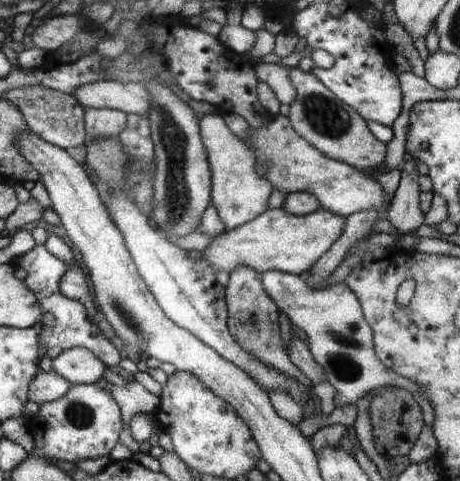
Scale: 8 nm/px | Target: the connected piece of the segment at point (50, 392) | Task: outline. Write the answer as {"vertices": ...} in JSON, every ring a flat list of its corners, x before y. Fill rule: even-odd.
{"vertices":[[41,370,31,382,28,392,29,400,38,404,53,402,65,396,71,387,72,384,55,371]]}

